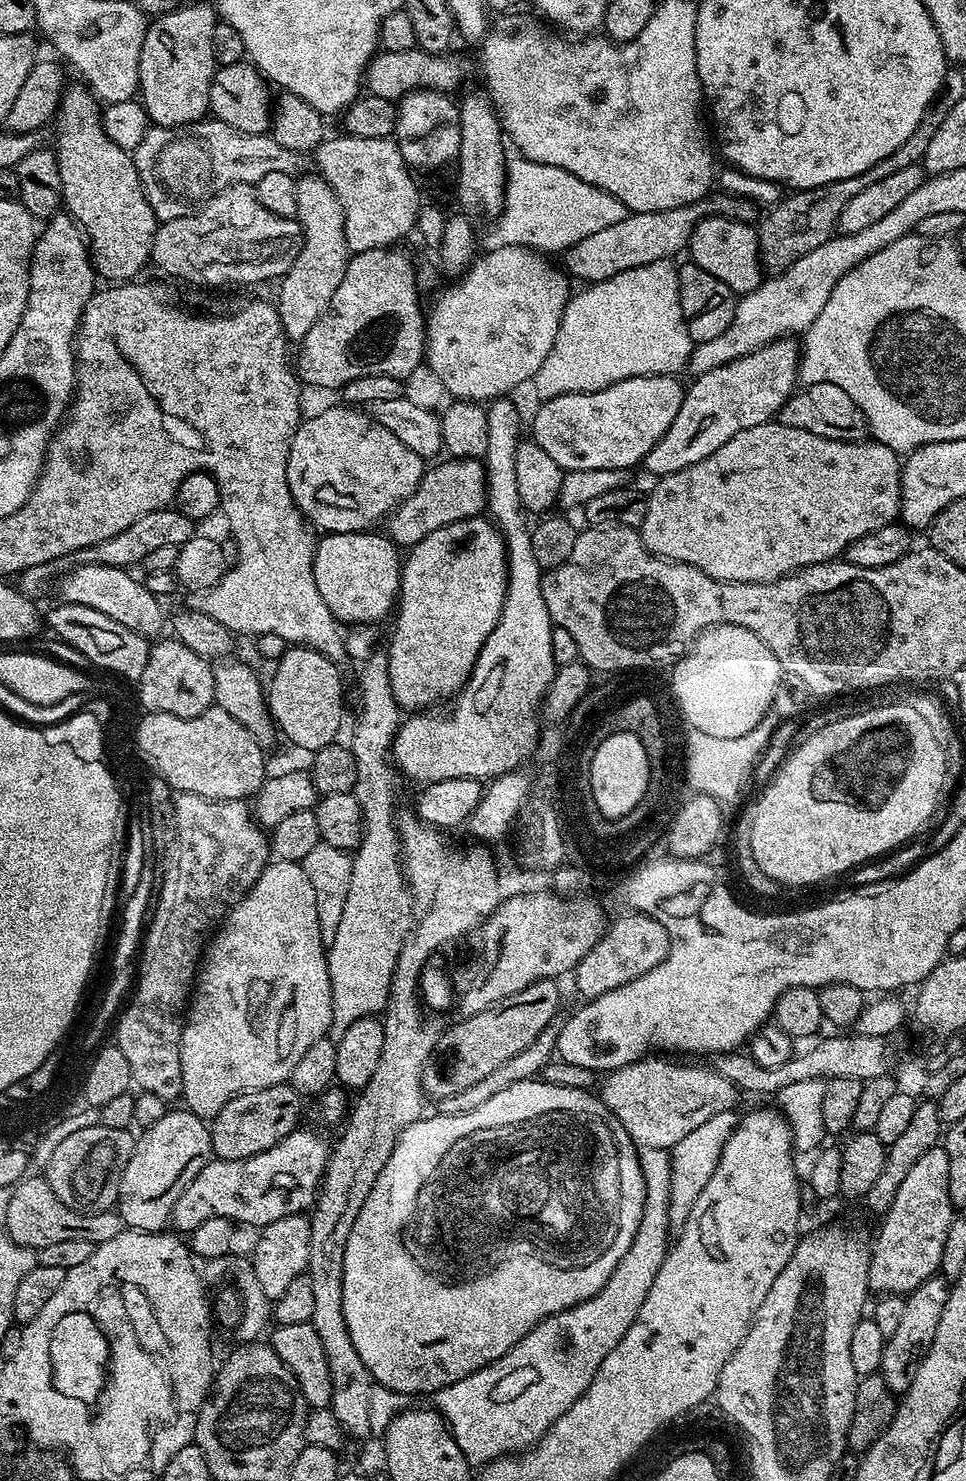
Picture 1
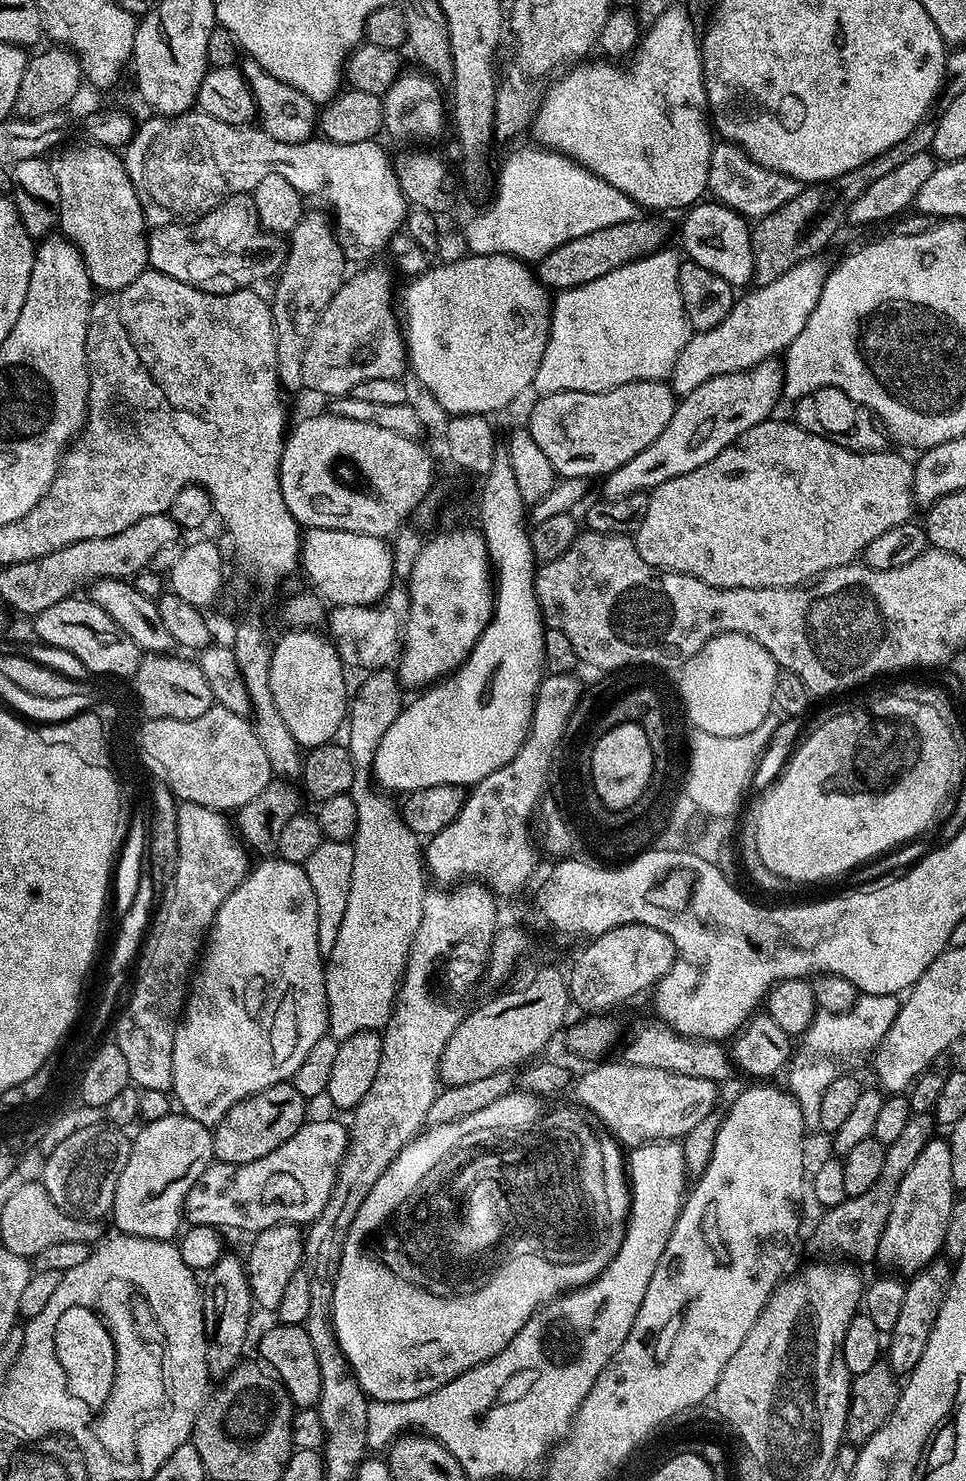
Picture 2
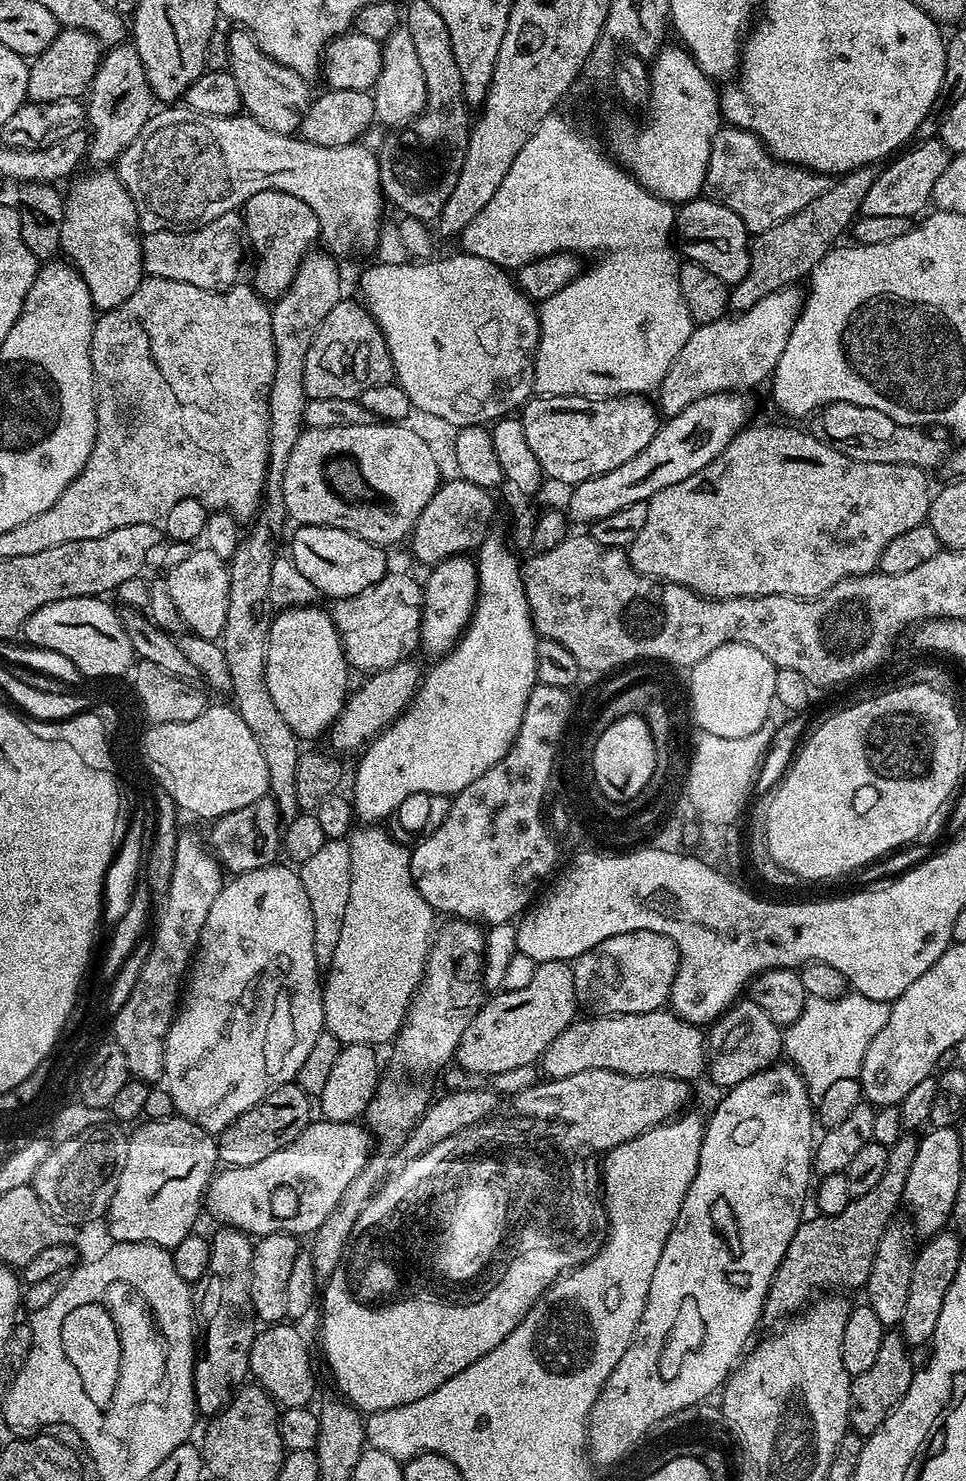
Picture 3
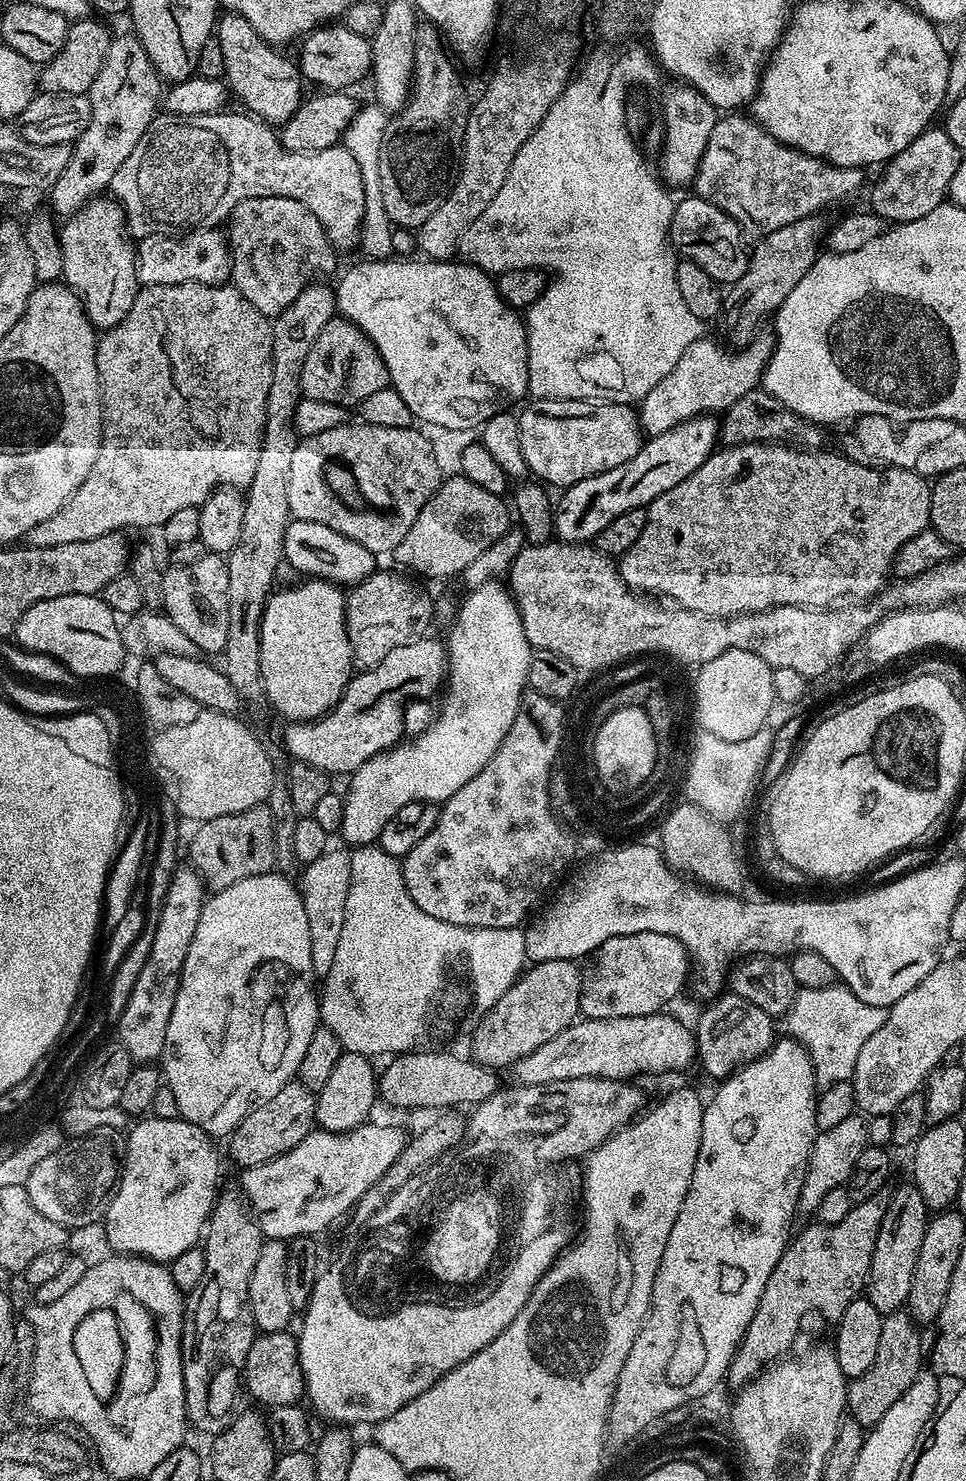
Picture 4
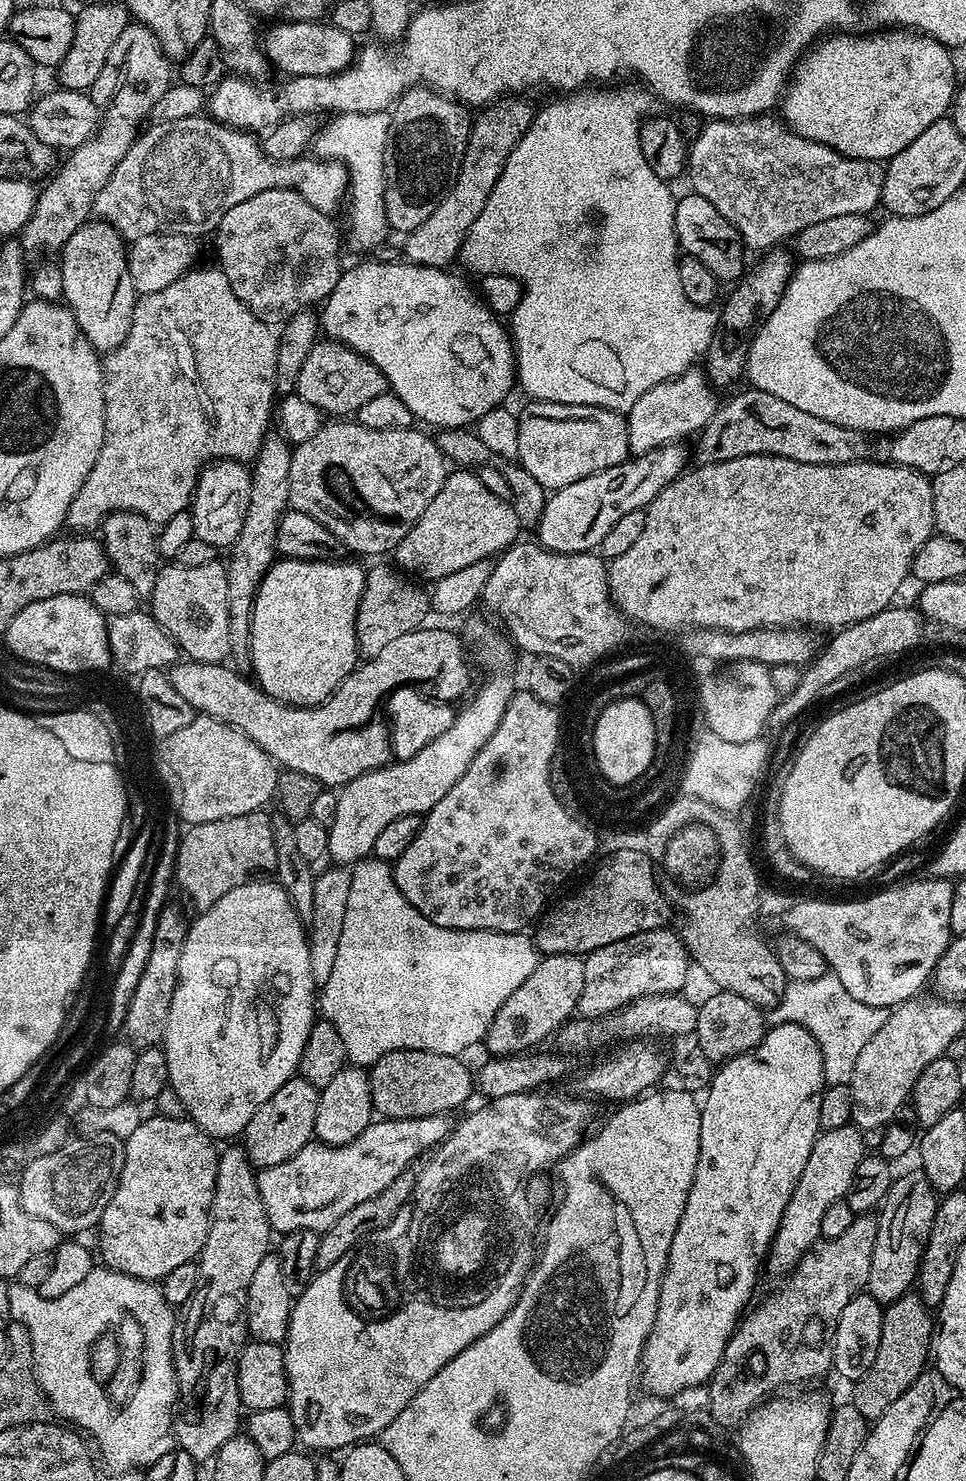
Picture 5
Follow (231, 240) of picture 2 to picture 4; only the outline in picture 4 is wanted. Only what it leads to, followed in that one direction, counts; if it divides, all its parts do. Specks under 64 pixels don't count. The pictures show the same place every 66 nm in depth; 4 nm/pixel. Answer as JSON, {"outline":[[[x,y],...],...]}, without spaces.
{"outline":[[[219,227],[194,232],[146,236],[136,244],[136,279],[144,286],[167,284],[223,284],[232,274],[232,251]]]}

